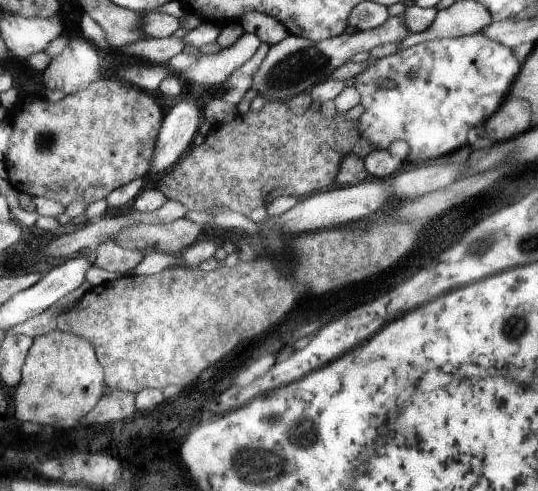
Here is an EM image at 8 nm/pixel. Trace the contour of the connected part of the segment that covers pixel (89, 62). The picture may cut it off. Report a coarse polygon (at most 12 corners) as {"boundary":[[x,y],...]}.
{"boundary":[[70,39],[42,71],[41,84],[62,96],[102,76],[97,48]]}

